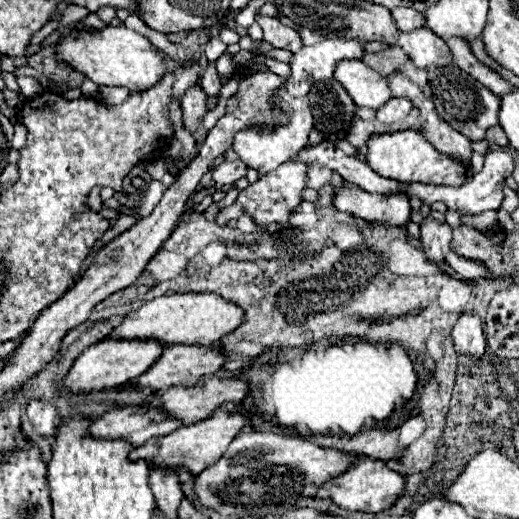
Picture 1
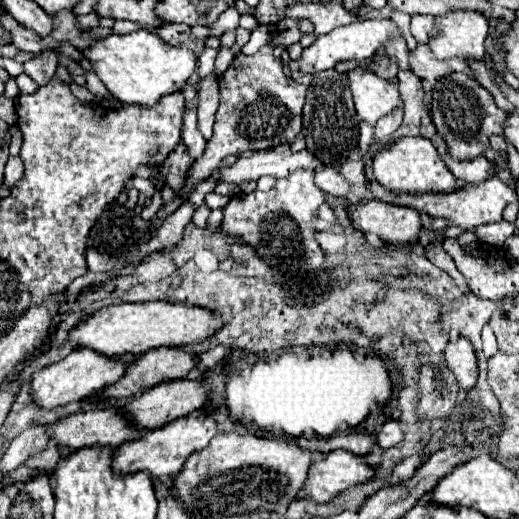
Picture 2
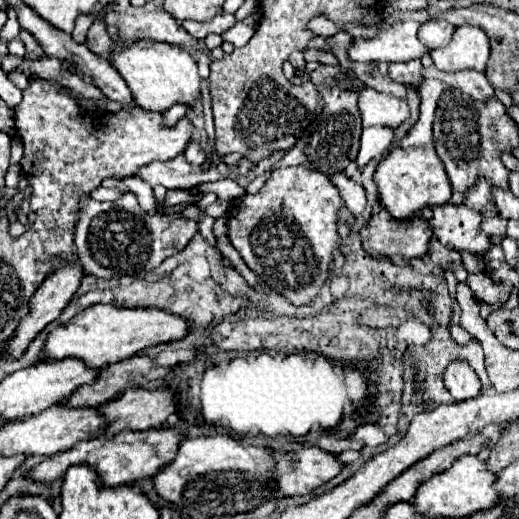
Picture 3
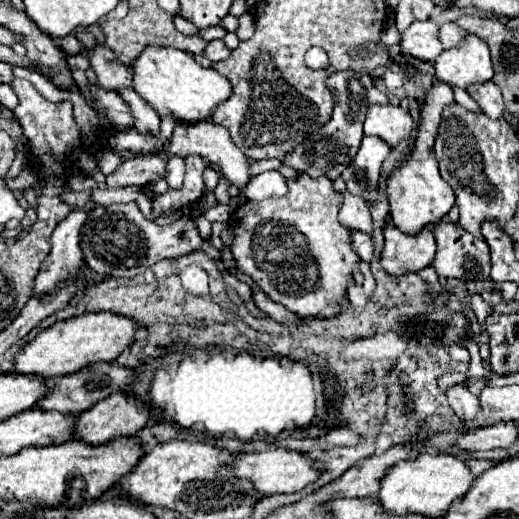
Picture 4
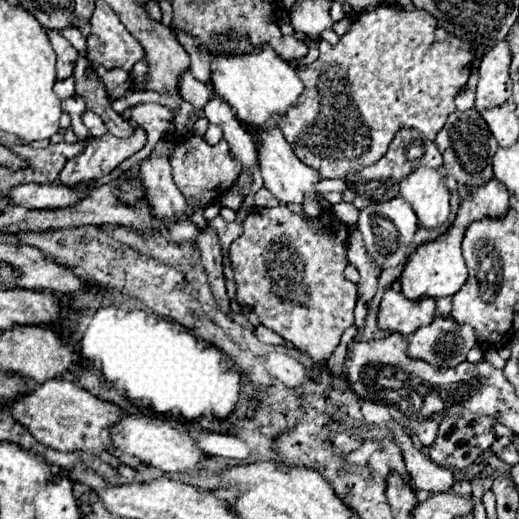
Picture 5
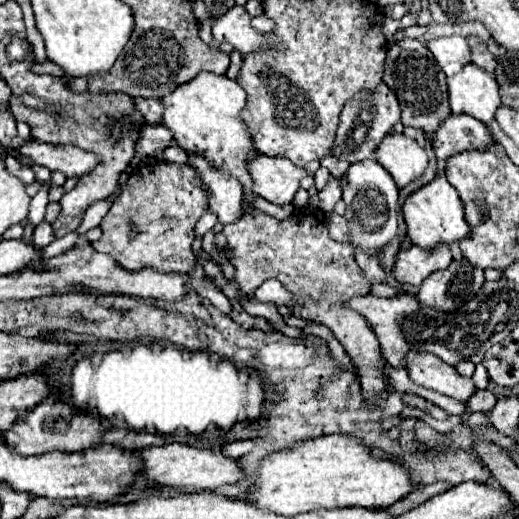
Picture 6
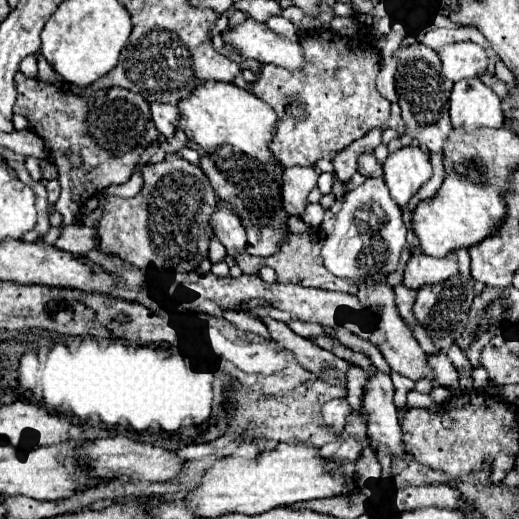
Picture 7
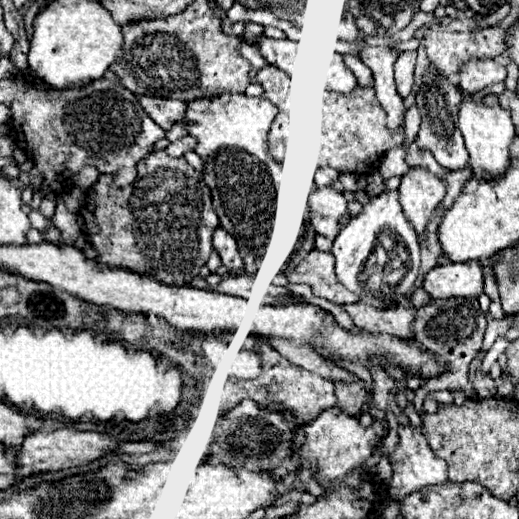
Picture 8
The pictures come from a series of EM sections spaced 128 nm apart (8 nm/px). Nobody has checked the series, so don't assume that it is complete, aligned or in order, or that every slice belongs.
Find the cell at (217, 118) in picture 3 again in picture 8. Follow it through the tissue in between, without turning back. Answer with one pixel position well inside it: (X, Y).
(351, 133)

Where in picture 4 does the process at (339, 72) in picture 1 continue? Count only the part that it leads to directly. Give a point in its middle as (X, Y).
(390, 122)

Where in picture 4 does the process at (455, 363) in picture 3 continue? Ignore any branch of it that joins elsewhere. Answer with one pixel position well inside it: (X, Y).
(467, 407)

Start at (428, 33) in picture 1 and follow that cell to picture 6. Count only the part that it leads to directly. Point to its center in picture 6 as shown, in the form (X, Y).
(514, 124)

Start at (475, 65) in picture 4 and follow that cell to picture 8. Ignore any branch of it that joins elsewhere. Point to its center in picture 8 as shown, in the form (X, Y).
(488, 131)

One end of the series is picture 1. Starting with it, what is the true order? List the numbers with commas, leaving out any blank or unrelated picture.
1, 2, 3, 4, 5, 6, 7, 8

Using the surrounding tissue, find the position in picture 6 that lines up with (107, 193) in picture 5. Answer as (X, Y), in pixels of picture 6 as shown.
(93, 253)

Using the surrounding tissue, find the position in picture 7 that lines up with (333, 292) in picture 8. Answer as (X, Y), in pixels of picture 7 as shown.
(320, 288)

